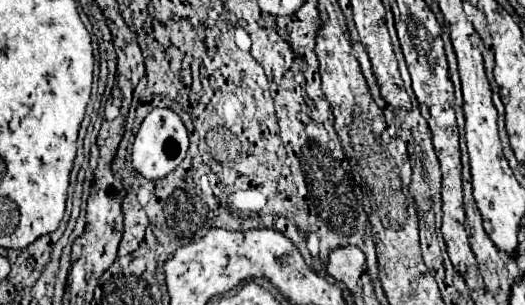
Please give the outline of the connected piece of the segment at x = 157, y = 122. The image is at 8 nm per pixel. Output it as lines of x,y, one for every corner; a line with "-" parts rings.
157,107
143,119
139,133
135,135
135,143
131,149
131,163
139,175
143,175
149,181
155,181
171,173
185,159
187,147
189,147
189,135
179,115
171,109

